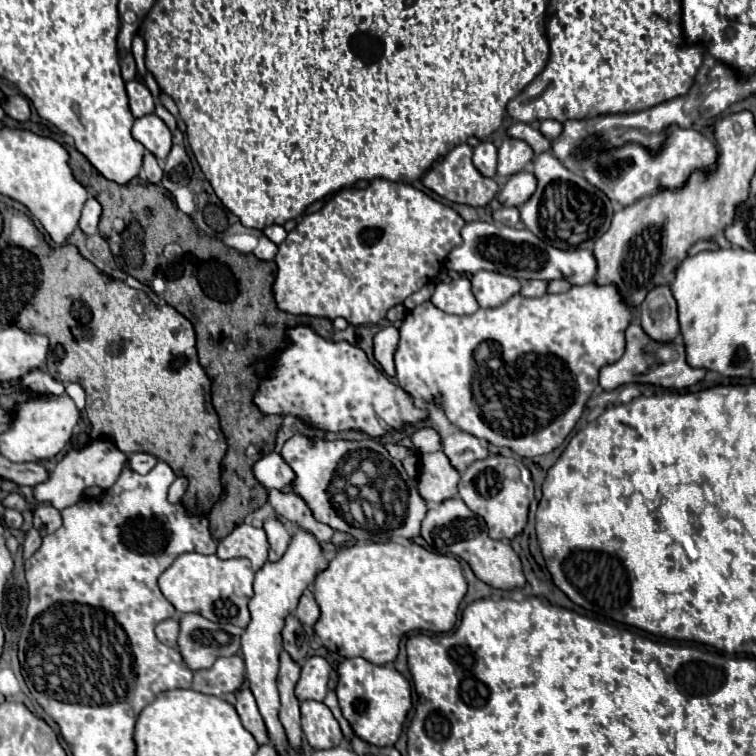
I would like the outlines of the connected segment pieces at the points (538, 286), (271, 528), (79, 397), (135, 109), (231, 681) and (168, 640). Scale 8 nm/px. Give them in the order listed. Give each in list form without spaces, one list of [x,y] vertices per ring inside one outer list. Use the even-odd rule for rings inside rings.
[[[521,280],[523,296],[543,296],[547,292],[547,282],[543,280]]]
[[[279,518],[265,520],[263,530],[267,532],[267,540],[269,540],[269,560],[275,562],[283,556],[283,550],[287,550],[287,542],[291,540],[291,534]]]
[[[67,384],[67,390],[69,390],[69,396],[73,398],[75,406],[83,410],[83,406],[85,406],[85,390],[81,388],[81,384]]]
[[[131,80],[127,82],[127,94],[129,94],[129,106],[135,118],[143,114],[151,114],[155,108],[155,98],[149,92],[149,88],[141,80]]]
[[[239,656],[219,658],[211,668],[193,672],[193,690],[211,696],[221,696],[227,692],[237,692],[243,684],[243,678],[245,666]]]
[[[173,618],[163,620],[163,622],[155,628],[155,634],[157,634],[157,638],[159,638],[163,644],[167,644],[167,646],[171,646],[171,648],[177,648],[179,622],[177,622],[177,620],[173,620]]]

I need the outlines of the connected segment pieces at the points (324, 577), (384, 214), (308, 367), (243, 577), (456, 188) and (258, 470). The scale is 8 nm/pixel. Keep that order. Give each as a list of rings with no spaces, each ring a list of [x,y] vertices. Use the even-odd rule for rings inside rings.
[[[355,544],[339,550],[339,554],[331,558],[329,568],[315,578],[313,596],[321,608],[321,616],[315,624],[315,634],[321,638],[323,646],[329,652],[335,652],[343,658],[361,656],[371,664],[389,664],[397,658],[399,640],[403,638],[403,634],[411,630],[451,632],[465,592],[467,582],[461,574],[459,562],[453,556],[435,554],[417,544]]]
[[[377,178],[363,190],[341,190],[321,210],[301,218],[295,230],[279,244],[277,252],[277,280],[273,284],[279,310],[289,314],[307,314],[321,318],[343,316],[349,324],[379,324],[387,310],[401,304],[407,296],[421,290],[427,282],[435,280],[445,264],[447,254],[461,242],[461,228],[465,220],[425,192],[401,184]]]
[[[307,326],[287,330],[289,346],[277,356],[275,368],[263,378],[253,402],[263,414],[305,414],[309,424],[317,428],[361,430],[373,438],[397,430],[403,424],[421,424],[429,416],[427,410],[415,408],[413,398],[381,374],[365,356],[365,352],[347,342],[329,342]]]
[[[191,552],[175,558],[175,562],[159,576],[159,588],[181,614],[197,612],[211,622],[229,622],[245,628],[251,620],[247,604],[253,598],[253,578],[255,572],[247,558],[221,560],[217,556]]]
[[[459,144],[457,148],[453,148],[445,160],[441,164],[435,164],[427,176],[423,178],[423,184],[427,188],[431,188],[433,192],[437,192],[439,196],[451,200],[451,202],[459,202],[459,204],[469,204],[469,206],[487,206],[493,196],[497,194],[497,182],[493,178],[487,178],[483,174],[479,174],[479,170],[473,166],[471,162],[471,148],[467,144]]]
[[[271,452],[267,456],[263,456],[255,466],[253,466],[255,478],[267,488],[287,488],[293,480],[295,480],[295,472],[291,470],[291,466],[283,460],[283,456],[279,452]]]

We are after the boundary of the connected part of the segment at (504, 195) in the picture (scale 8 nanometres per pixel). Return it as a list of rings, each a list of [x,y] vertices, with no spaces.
[[[521,170],[519,174],[513,174],[509,178],[509,182],[501,188],[501,192],[497,194],[497,200],[503,206],[521,206],[523,202],[527,202],[527,198],[531,198],[531,194],[535,192],[535,176],[533,172],[525,172]]]

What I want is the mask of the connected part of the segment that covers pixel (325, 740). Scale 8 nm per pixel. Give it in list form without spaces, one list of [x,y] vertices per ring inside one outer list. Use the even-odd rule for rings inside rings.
[[[301,702],[301,730],[315,750],[333,748],[343,742],[341,728],[323,702]]]

